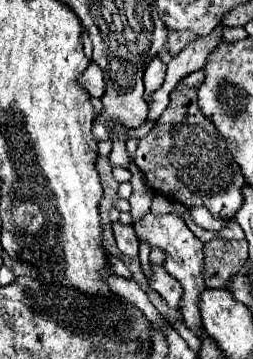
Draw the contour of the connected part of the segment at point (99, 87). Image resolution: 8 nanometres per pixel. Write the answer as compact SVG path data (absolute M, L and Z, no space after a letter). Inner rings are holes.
M89 63L85 75L81 75L81 83L83 87L89 91L91 97L101 97L105 93L105 79L103 79L103 73L99 69L97 63Z

